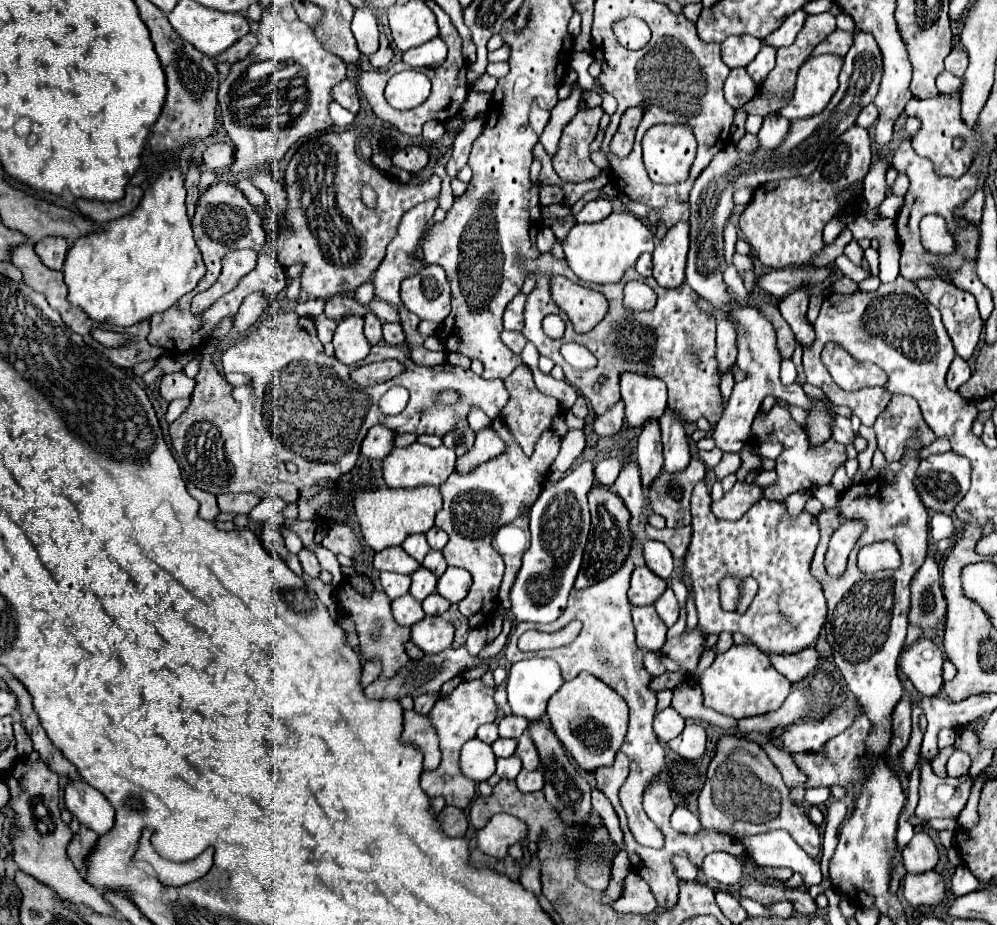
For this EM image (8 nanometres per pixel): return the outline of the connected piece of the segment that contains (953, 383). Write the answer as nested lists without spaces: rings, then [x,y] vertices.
[[[958,355],[954,357],[950,369],[948,369],[948,375],[946,375],[946,385],[952,389],[952,391],[958,391],[958,387],[962,383],[966,383],[970,379],[970,367],[964,359],[960,359]]]

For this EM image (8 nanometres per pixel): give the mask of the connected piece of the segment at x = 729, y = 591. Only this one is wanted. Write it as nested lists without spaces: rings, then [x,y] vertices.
[[[724,577],[720,581],[722,609],[736,611],[736,605],[738,605],[738,599],[740,599],[740,587],[742,587],[742,579],[738,579],[738,577]]]

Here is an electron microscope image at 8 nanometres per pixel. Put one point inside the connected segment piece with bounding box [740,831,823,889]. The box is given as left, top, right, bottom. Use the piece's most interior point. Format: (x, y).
(776, 849)

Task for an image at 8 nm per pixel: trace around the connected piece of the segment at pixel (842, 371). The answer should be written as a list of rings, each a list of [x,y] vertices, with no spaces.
[[[828,343],[822,351],[822,361],[828,367],[832,379],[838,386],[848,391],[857,391],[870,385],[886,385],[886,373],[874,363],[864,363],[854,359],[836,343]]]

